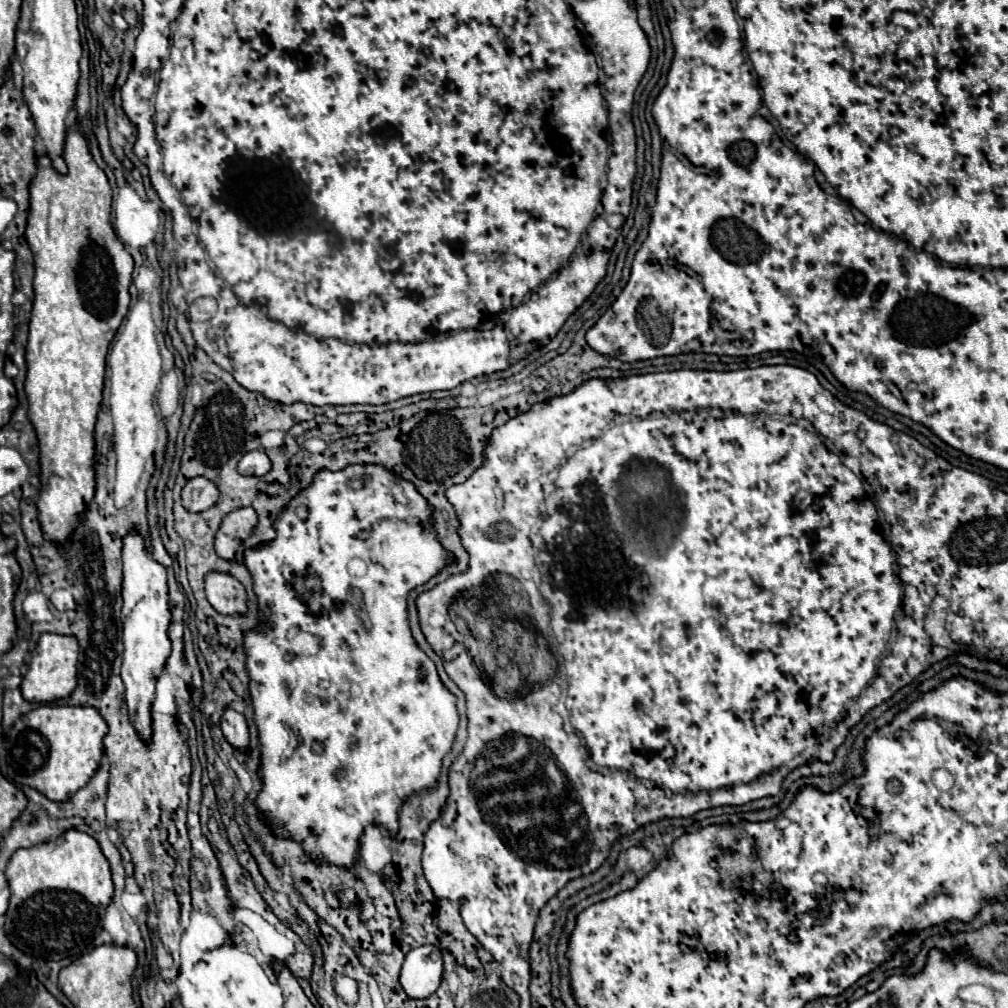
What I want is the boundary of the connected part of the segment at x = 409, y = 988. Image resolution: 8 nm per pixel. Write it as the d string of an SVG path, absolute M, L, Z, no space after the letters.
M420 945L406 953L400 969L400 985L410 999L430 997L442 979L442 955L434 945Z

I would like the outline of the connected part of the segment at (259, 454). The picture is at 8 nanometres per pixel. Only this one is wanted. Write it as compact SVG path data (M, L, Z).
M248 451L238 463L238 471L242 475L256 475L256 477L266 475L270 471L270 467L272 467L272 463L264 451Z

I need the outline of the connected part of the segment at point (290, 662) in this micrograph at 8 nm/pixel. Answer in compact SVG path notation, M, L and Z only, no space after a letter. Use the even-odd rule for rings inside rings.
M356 463L348 465L340 471L328 471L322 469L314 475L312 483L302 489L294 499L286 503L286 507L278 513L274 521L276 539L262 543L258 547L244 551L244 565L252 575L254 581L254 593L258 599L258 611L260 611L260 625L258 629L250 629L244 633L244 649L246 649L246 671L250 675L250 697L254 708L254 719L258 727L260 737L260 779L262 789L258 791L254 805L258 809L258 815L262 821L268 823L272 833L282 839L292 839L302 845L302 851L312 857L316 863L330 863L338 865L340 869L350 869L356 861L358 847L360 847L360 835L368 825L386 827L390 837L398 833L398 813L400 807L406 803L408 797L414 793L420 793L424 789L434 789L438 785L440 767L444 755L450 751L452 741L456 737L458 729L458 711L456 711L456 697L444 687L440 681L434 663L428 659L428 655L416 645L410 625L408 625L408 593L416 589L418 585L424 585L434 575L438 575L444 567L454 563L454 555L442 547L438 541L434 529L432 529L432 507L428 503L408 503L402 505L392 495L392 481L398 479L392 471L388 471L382 465L368 465L368 463ZM354 559L360 559L366 569L364 573L356 573L350 565ZM306 579L316 579L312 587L304 587ZM298 631L310 631L314 635L322 637L322 649L318 655L294 655L292 659L286 659L285 654L292 654L290 641ZM340 639L348 639L348 651L340 651ZM288 733L296 738L298 747L292 753L290 759L286 759L282 753L288 747Z

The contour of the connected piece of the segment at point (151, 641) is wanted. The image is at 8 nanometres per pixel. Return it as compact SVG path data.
M126 535L124 549L124 583L122 583L122 641L124 641L124 663L122 663L122 681L126 685L126 705L128 717L138 731L144 743L150 743L152 737L152 701L156 693L156 679L162 673L166 659L170 657L170 609L168 609L168 585L166 569L156 563L144 547L140 535Z

